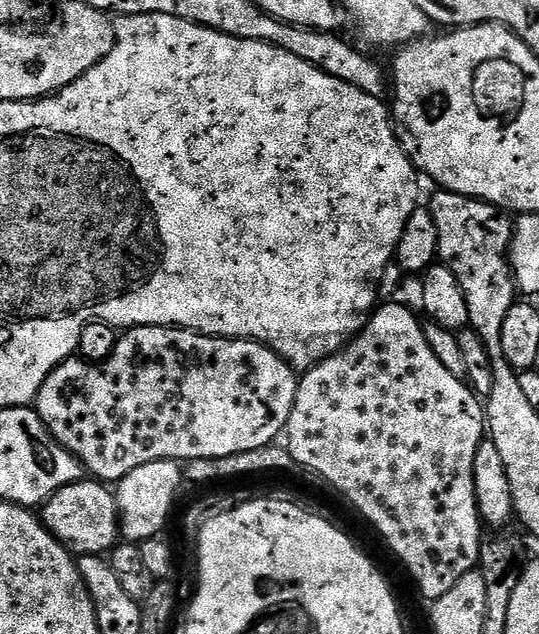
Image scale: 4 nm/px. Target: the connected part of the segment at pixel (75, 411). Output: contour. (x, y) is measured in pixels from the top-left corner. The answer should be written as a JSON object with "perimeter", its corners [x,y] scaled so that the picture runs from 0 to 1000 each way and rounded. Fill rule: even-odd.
{"perimeter":[[[256,513],[219,530],[213,554],[206,554],[197,569],[174,573],[156,566],[130,566],[115,576],[104,576],[95,591],[80,598],[80,610],[72,610],[65,644],[87,680],[95,680],[98,691],[124,711],[132,711],[139,724],[147,724],[152,741],[167,754],[189,762],[215,762],[243,749],[250,737],[265,737],[265,730],[289,727],[341,730],[362,724],[406,724],[508,700],[527,685],[529,669],[540,661],[540,642],[547,642],[553,599],[553,590],[534,569],[527,569],[516,557],[503,554],[492,544],[482,544],[479,538],[391,532],[378,525],[360,525],[354,519],[332,519],[312,513]]]}

